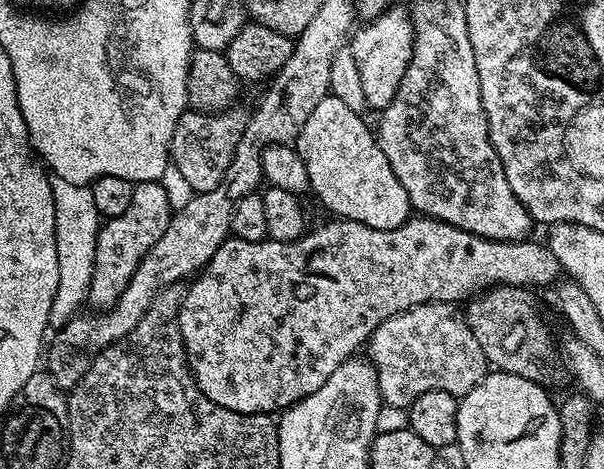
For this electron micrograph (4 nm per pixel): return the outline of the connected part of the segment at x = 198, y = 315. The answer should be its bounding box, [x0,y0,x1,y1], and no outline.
[179,214,561,416]

